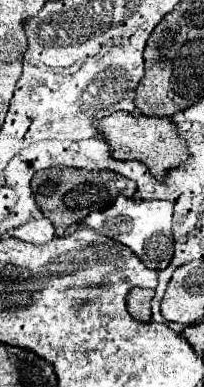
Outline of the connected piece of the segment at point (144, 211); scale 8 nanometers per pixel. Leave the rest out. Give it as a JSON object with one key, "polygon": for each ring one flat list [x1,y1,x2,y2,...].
{"polygon":[[118,197,108,211,98,211,88,215,84,223,76,225,74,229,90,227,96,229,98,233,112,237,120,241,122,245,130,247,134,255,140,257,142,263,146,263,148,269,160,271,166,269,172,253,174,253,174,241,172,241,172,203,168,201,140,201,140,199,128,199,128,197]]}

